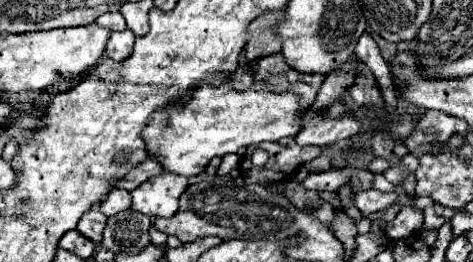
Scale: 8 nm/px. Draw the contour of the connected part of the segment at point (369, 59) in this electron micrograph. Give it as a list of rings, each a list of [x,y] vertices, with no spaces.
[[[363,33],[363,35],[359,37],[355,55],[357,55],[361,61],[365,61],[367,67],[371,69],[371,73],[375,75],[375,79],[377,79],[377,83],[379,83],[379,87],[381,87],[385,105],[389,105],[391,109],[395,109],[397,97],[395,97],[395,87],[393,87],[393,79],[391,79],[391,73],[389,73],[389,65],[387,65],[385,59],[381,57],[379,47],[377,47],[377,43],[373,41],[373,37],[371,37],[369,33]]]

